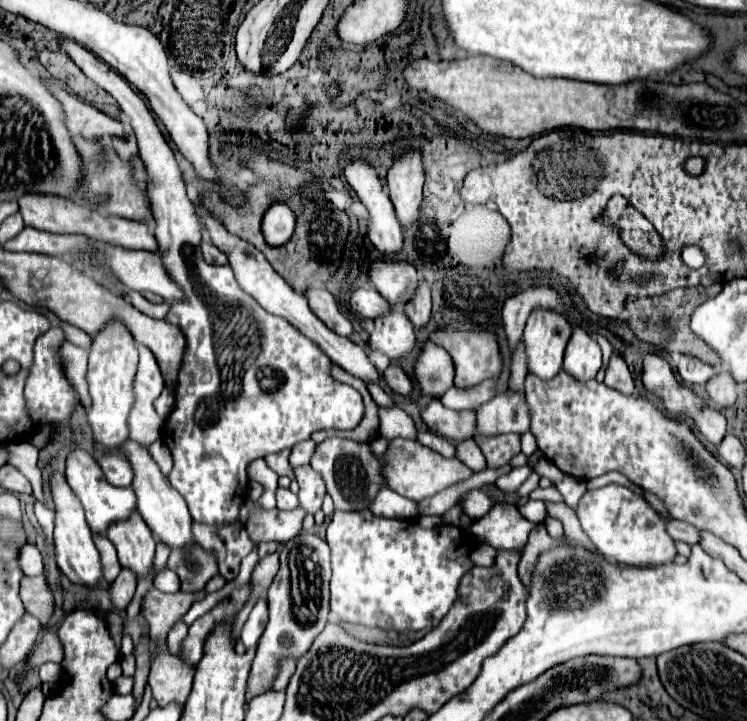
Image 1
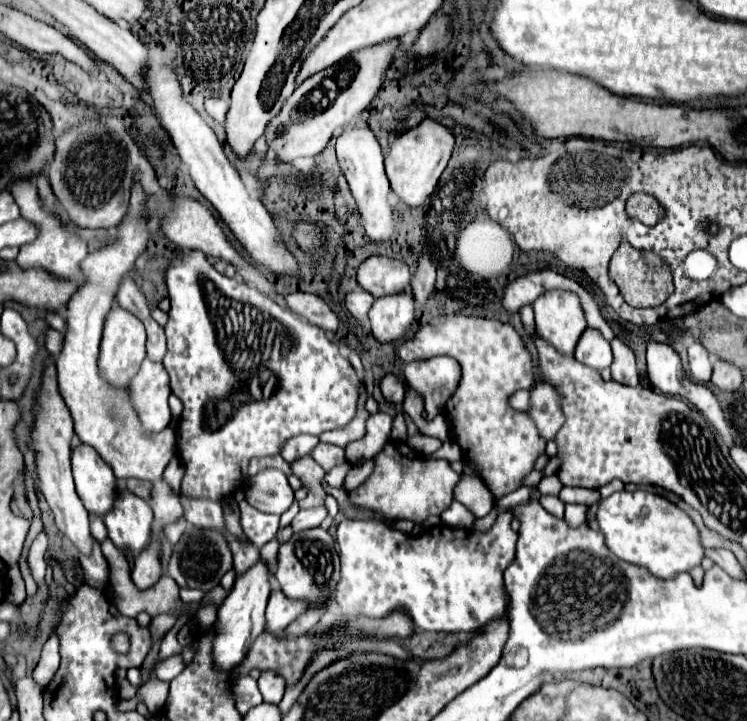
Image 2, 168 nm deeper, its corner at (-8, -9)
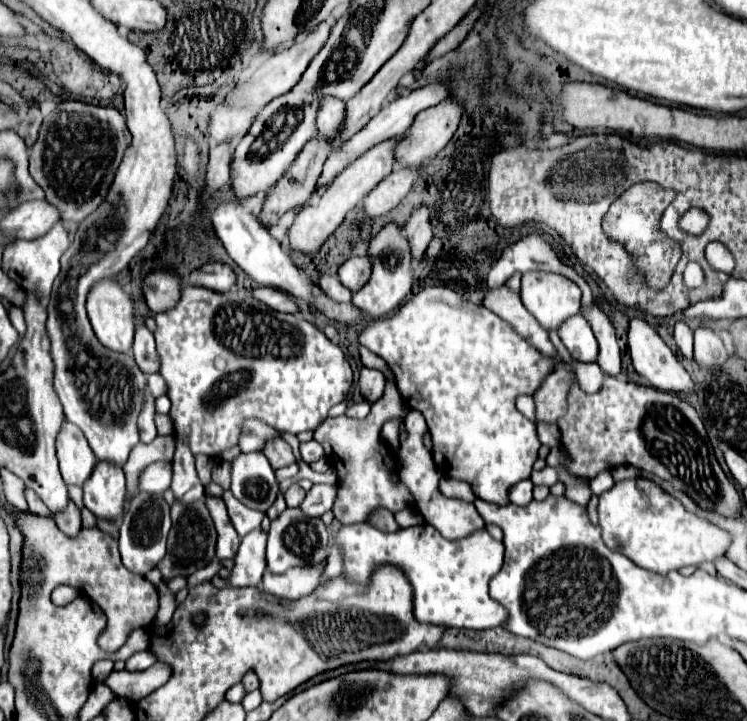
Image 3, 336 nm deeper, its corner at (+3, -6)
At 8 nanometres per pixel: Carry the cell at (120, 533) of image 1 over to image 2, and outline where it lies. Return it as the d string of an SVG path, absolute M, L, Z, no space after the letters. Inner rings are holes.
M118 485L114 507L102 517L108 529L108 537L120 547L130 547L134 553L144 549L150 539L154 515L150 505L128 491L124 485Z

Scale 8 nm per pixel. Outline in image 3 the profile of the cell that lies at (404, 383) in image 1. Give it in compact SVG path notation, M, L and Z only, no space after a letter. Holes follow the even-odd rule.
M363 368L361 376L359 376L359 388L361 394L367 402L377 402L383 396L385 390L385 376L379 370L371 370L371 368Z

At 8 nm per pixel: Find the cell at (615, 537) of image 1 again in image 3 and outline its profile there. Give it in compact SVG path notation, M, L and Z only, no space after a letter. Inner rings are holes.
M643 478L617 482L611 490L603 492L599 496L597 512L599 512L599 526L603 530L605 546L611 550L623 552L637 566L647 568L647 570L657 572L657 574L667 574L667 572L679 570L683 566L699 566L701 562L713 562L715 558L725 554L725 550L731 542L731 536L725 530L721 530L721 528L709 524L707 520L687 512L679 500L665 494L655 482L643 480Z

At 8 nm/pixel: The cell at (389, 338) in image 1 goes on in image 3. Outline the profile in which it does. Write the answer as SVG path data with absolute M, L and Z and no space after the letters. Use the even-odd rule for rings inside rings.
M387 224L369 244L369 256L373 260L373 274L369 284L365 284L359 292L353 294L353 304L371 318L383 318L393 314L401 308L407 294L411 292L411 250L405 232L395 226Z

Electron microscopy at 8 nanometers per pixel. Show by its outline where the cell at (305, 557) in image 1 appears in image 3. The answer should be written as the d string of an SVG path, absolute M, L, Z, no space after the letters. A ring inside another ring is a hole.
M287 508L277 520L271 522L267 540L267 568L273 574L287 572L295 566L317 566L327 560L327 530L319 518L305 516L299 508Z

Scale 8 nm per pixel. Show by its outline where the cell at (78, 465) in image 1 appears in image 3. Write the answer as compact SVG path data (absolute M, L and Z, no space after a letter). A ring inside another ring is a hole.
M69 422L57 436L57 460L67 486L83 486L97 464L83 432Z

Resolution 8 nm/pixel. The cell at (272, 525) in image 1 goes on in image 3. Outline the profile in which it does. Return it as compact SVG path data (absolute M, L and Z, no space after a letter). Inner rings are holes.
M315 484L303 504L299 506L301 512L305 512L307 516L321 516L323 512L331 510L333 502L335 502L335 492L337 492L337 486L329 486L329 484Z

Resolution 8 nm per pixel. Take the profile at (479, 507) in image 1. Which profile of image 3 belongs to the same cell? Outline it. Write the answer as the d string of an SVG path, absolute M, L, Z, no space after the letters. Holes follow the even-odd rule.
M441 478L439 490L441 490L441 494L447 496L447 498L459 498L459 500L463 498L463 500L467 500L467 502L471 502L473 498L477 498L477 496L473 494L473 488L467 486L467 482L453 480L453 478Z

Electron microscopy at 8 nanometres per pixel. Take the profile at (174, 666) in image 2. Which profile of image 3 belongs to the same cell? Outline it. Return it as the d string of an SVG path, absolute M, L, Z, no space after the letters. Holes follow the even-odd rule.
M145 650L145 652L133 654L133 656L125 662L125 668L127 668L127 670L147 670L147 668L153 666L155 662L157 662L157 658L153 656L153 652Z

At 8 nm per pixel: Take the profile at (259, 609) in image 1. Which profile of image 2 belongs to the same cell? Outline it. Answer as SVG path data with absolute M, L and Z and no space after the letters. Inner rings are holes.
M280 589L272 591L266 607L266 629L272 633L284 631L298 615L308 609L308 605L308 601L286 597Z

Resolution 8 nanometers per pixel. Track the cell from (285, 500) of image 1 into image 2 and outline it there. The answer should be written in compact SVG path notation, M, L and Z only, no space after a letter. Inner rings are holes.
M264 469L244 483L246 501L262 513L282 515L294 501L294 491L288 479L278 469Z

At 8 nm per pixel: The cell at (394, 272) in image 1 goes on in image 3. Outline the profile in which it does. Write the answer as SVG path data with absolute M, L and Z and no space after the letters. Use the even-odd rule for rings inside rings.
M353 256L353 258L349 258L347 262L341 264L339 278L349 290L357 292L369 282L369 276L371 276L371 270L373 270L371 266L373 264L371 264L369 256Z

